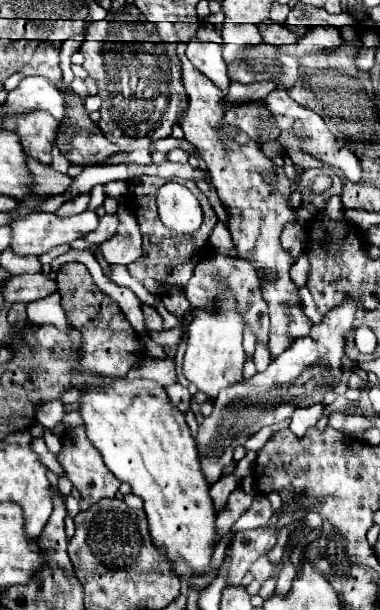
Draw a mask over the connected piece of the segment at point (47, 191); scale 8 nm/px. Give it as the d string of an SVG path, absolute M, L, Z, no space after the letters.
M26 159L26 167L34 179L32 193L36 193L36 195L60 195L72 183L72 179L68 175L54 171L50 165L36 163L34 159Z

